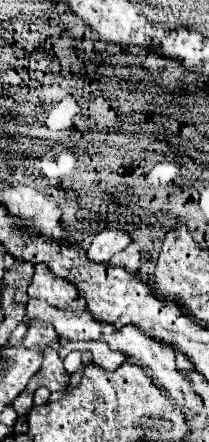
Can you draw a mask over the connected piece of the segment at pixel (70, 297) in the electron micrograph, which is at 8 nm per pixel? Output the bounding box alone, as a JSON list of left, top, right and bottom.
[28,265,78,307]

